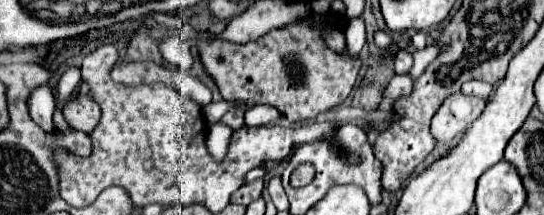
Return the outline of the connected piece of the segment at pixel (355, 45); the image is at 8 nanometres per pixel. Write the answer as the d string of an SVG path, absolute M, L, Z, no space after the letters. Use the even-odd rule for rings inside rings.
M361 17L351 19L351 23L345 29L345 37L347 37L347 55L349 57L357 55L365 45L365 21Z

